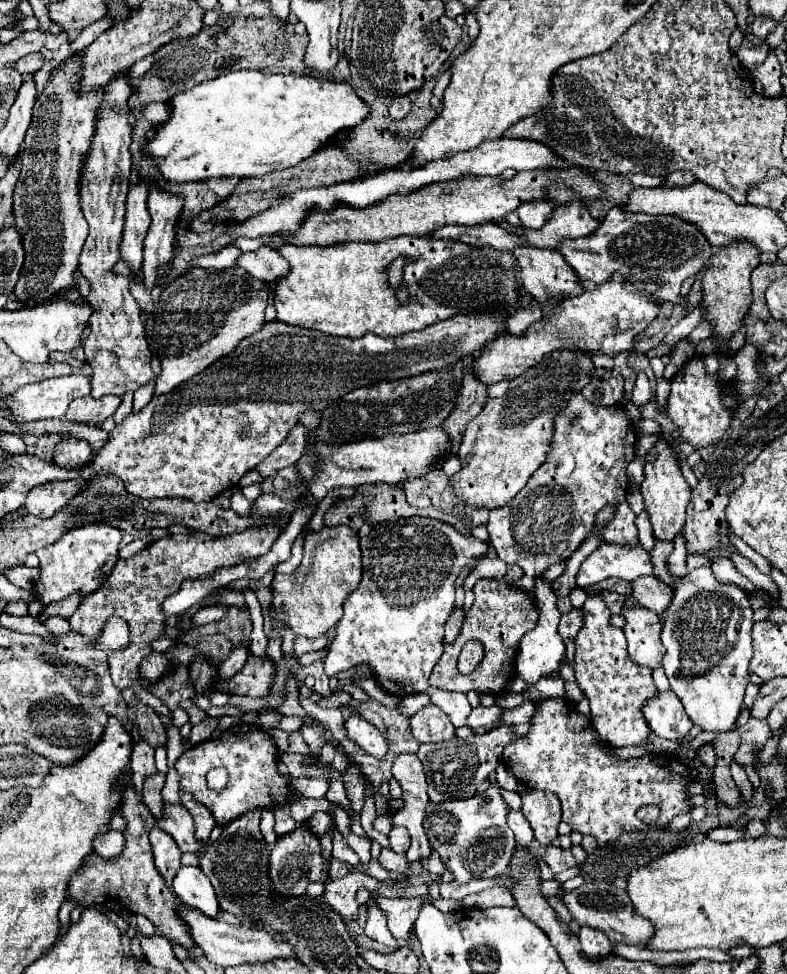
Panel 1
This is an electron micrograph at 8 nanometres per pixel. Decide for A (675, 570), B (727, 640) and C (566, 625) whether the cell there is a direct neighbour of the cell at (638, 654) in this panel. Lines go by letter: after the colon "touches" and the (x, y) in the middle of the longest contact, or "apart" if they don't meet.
A: apart
B: touches (661, 641)
C: apart

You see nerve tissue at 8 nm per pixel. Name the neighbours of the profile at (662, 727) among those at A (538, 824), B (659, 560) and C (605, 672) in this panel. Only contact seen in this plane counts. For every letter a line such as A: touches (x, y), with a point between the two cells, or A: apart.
A: apart
B: apart
C: touches (643, 715)

